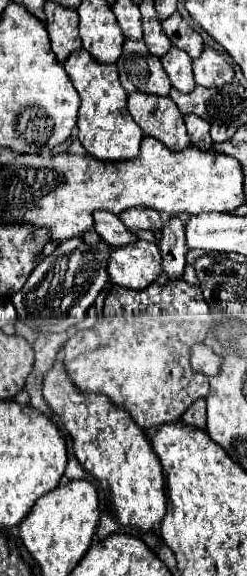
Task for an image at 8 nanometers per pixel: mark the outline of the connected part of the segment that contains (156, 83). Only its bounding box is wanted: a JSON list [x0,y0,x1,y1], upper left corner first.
[118,41,172,95]

